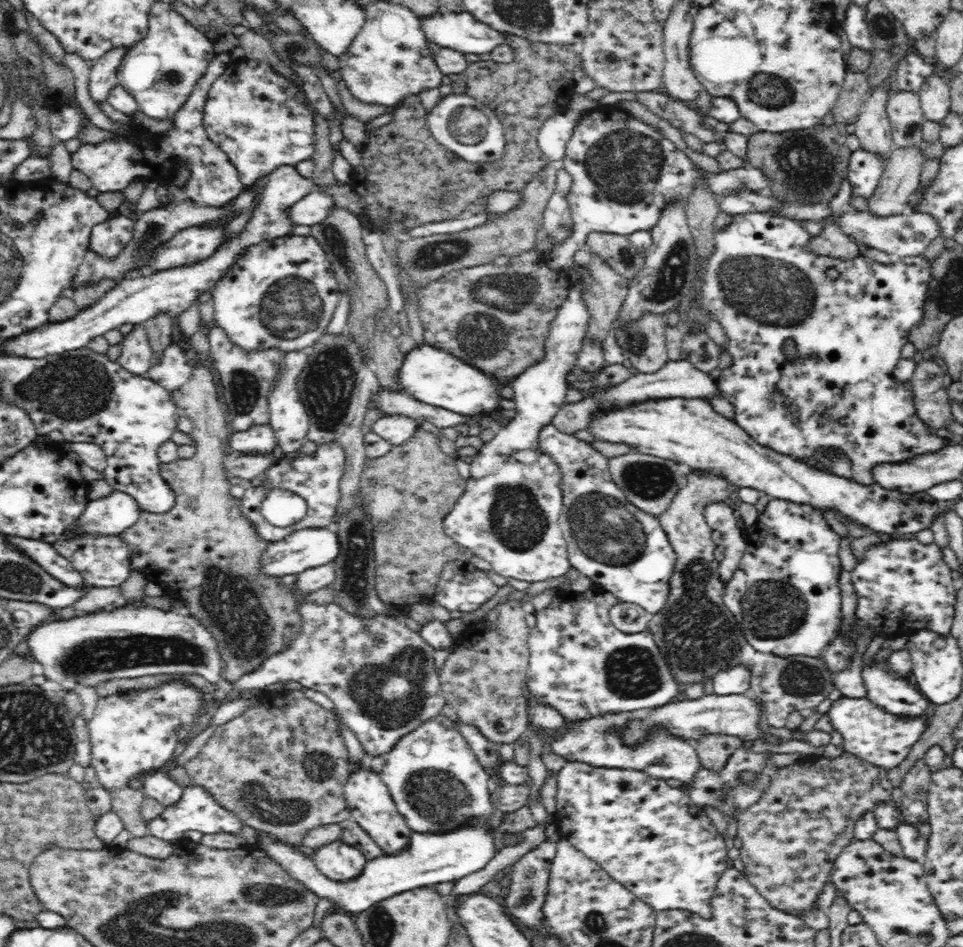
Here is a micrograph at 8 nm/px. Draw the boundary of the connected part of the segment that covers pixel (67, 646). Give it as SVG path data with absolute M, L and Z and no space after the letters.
M127 605L116 607L111 611L102 609L93 613L86 613L82 617L69 620L48 620L40 623L30 632L28 650L36 663L44 667L44 677L48 686L58 684L63 693L77 691L80 687L96 688L100 683L113 679L138 678L159 674L200 675L209 683L216 685L222 678L224 659L220 657L218 643L214 637L195 620L179 608L164 611L148 605Z

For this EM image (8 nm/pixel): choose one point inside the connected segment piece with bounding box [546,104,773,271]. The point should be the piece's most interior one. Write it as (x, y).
(624, 173)

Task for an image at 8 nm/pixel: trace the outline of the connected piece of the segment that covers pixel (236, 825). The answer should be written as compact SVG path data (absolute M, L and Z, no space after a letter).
M191 785L183 788L182 798L172 806L166 806L160 816L148 821L148 834L177 843L182 840L182 835L186 830L198 830L203 835L228 833L241 834L244 822L240 820L233 812L226 810L221 804L208 793L204 788L197 785Z

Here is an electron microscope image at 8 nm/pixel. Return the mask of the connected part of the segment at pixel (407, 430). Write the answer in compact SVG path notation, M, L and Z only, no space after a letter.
M388 415L377 419L371 427L372 432L390 444L399 445L414 436L419 424L418 421L404 415Z

